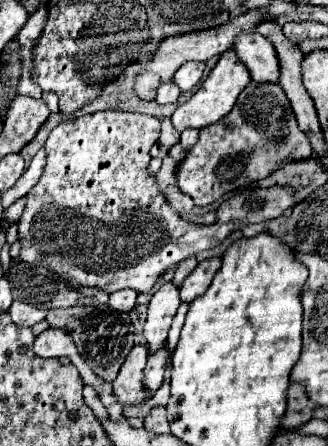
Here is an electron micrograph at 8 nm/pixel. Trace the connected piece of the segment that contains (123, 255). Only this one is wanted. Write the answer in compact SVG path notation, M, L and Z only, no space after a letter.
M120 110L94 112L56 126L44 146L48 164L40 182L26 194L26 206L18 222L22 244L20 260L26 264L44 266L78 288L94 286L108 294L124 288L150 292L164 272L174 270L188 256L218 246L234 230L240 230L246 224L278 218L286 208L296 206L296 198L290 188L254 188L228 198L218 212L218 220L206 228L184 222L180 214L166 202L154 174L148 172L150 148L158 142L158 138L160 122L154 116Z

